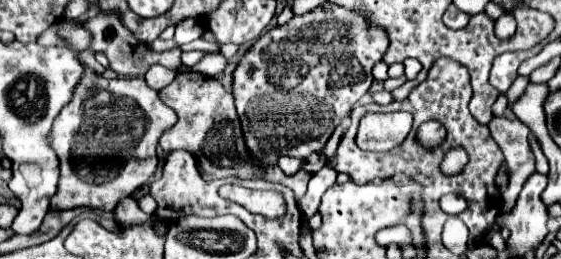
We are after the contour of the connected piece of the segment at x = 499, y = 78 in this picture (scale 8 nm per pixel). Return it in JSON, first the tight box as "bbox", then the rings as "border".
{"bbox":[491,43,543,93],"border":[[[543,43],[535,45],[533,49],[528,51],[516,52],[515,54],[507,52],[497,56],[493,61],[493,67],[491,67],[491,85],[495,89],[499,89],[501,93],[505,93],[511,87],[511,83],[515,81],[517,69],[523,63],[523,59],[529,59],[531,55],[537,55],[541,49],[543,49]]]}

